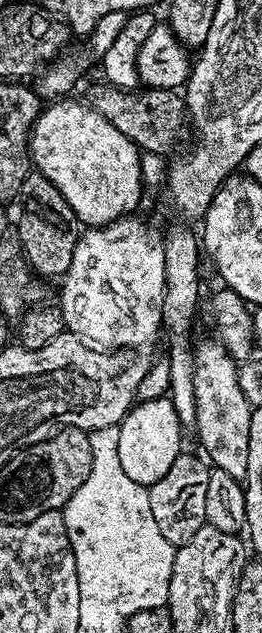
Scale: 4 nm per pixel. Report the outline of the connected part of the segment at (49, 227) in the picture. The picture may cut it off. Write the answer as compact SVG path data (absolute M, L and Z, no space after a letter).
M36 170L26 176L18 196L22 208L19 220L16 220L16 235L31 269L42 278L63 277L72 262L80 235L78 216L60 194L59 188L53 186Z

